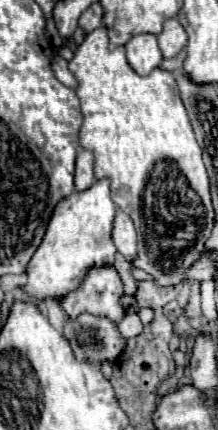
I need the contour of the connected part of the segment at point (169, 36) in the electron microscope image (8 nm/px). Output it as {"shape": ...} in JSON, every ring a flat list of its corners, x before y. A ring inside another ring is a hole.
{"shape":[[176,17,166,19,166,21,164,21,164,29,162,29,162,33,158,35,158,43,160,43,162,55,164,55,166,59,178,55,178,51,186,47,186,41,188,41,186,31,184,31,184,27,178,23,178,19,176,19]]}

